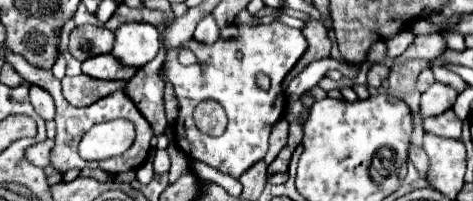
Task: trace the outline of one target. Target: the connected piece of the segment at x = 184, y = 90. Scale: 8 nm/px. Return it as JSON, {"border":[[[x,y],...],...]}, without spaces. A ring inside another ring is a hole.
{"border":[[[276,19],[272,23],[258,23],[258,25],[234,25],[232,23],[232,25],[226,25],[224,29],[220,29],[220,37],[212,45],[204,45],[204,43],[198,43],[196,39],[190,39],[190,41],[186,41],[186,47],[196,53],[196,59],[198,59],[196,65],[182,67],[178,63],[178,49],[170,49],[168,55],[166,55],[166,61],[164,61],[164,75],[172,83],[172,87],[176,91],[176,97],[178,97],[178,107],[180,107],[178,119],[174,123],[176,147],[182,149],[190,159],[202,161],[202,163],[206,163],[210,167],[216,167],[218,171],[238,179],[248,167],[252,167],[256,161],[260,161],[266,155],[270,129],[284,115],[284,109],[286,109],[286,95],[282,91],[282,81],[290,73],[290,69],[298,63],[298,59],[302,57],[302,53],[308,47],[308,43],[298,29],[288,27],[288,25],[284,25],[282,21]],[[238,51],[244,55],[240,61],[236,59]],[[256,73],[266,73],[270,77],[270,81],[272,81],[270,91],[262,91],[256,85]],[[208,97],[220,101],[222,107],[228,113],[228,127],[226,127],[226,133],[222,137],[204,135],[194,125],[192,111],[202,99],[208,99]]]}

